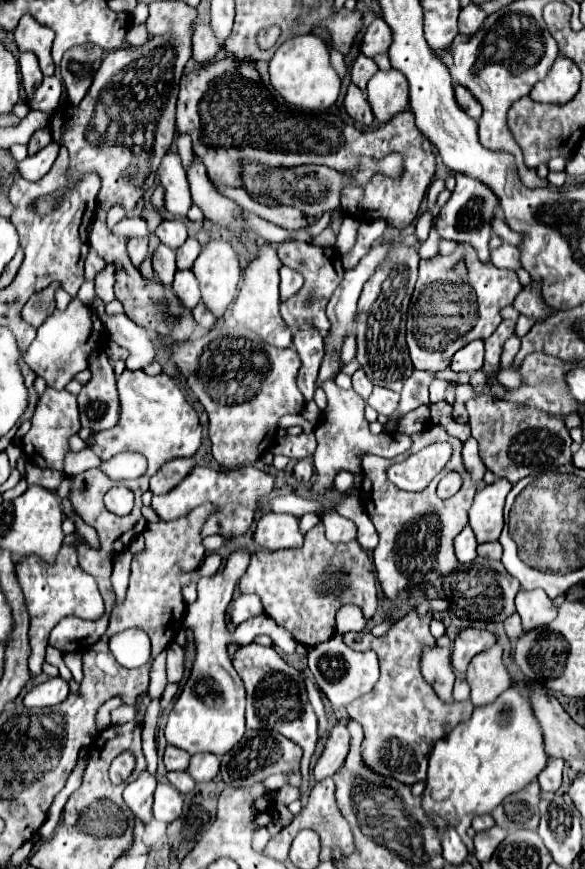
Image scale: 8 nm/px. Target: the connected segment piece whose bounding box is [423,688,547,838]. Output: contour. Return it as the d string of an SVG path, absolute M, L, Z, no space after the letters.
M517 688L505 690L495 702L473 710L471 718L459 722L447 738L439 740L429 756L427 788L423 808L427 814L453 826L463 838L475 814L487 814L497 808L507 794L523 790L547 764L543 748L543 730L527 698Z

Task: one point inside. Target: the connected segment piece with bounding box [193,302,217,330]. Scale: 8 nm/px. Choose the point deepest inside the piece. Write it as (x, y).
(205, 319)

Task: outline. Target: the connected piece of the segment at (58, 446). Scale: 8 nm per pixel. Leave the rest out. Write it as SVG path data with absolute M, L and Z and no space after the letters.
M45 388L45 392L39 398L35 416L31 420L31 430L25 434L23 442L29 446L33 446L33 450L43 458L45 466L51 470L63 470L63 462L65 462L65 454L69 452L69 438L73 434L79 432L79 410L77 410L77 396L73 396L71 392L65 390L53 390L53 388Z

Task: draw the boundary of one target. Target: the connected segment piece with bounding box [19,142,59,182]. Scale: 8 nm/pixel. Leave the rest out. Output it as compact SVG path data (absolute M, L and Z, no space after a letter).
M51 142L47 148L39 150L35 156L27 156L23 162L19 162L21 176L29 182L37 182L39 178L43 178L49 172L57 154L59 154L59 144Z

